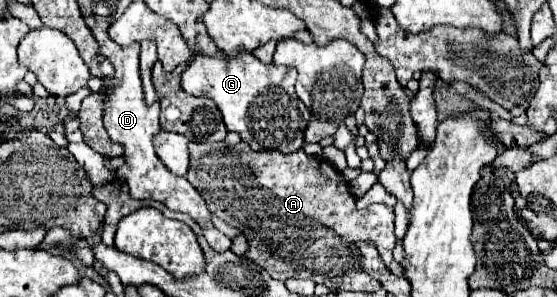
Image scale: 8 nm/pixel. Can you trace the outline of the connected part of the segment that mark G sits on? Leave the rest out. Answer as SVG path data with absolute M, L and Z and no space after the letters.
M219 50L215 56L195 54L181 76L181 88L187 94L211 98L221 110L227 130L241 134L243 142L247 142L253 150L279 150L283 154L291 154L303 146L303 130L307 128L307 122L311 118L307 106L295 94L295 78L297 78L295 68L263 64L251 52L245 50L239 50L237 56L227 56L225 52Z

